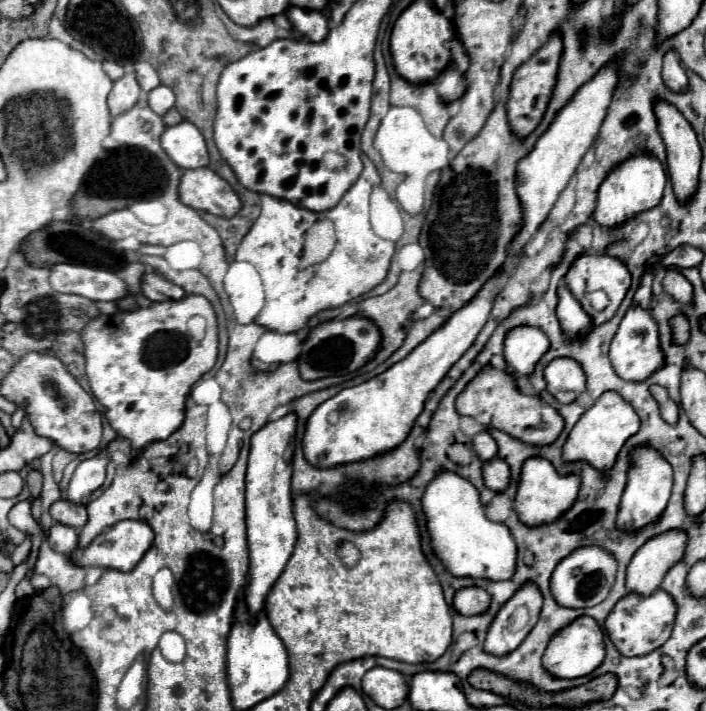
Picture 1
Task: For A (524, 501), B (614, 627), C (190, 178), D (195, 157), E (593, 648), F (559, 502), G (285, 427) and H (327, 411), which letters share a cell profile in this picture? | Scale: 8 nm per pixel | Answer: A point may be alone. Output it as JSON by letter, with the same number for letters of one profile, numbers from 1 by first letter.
{"A":1,"B":2,"C":3,"D":4,"E":5,"F":1,"G":6,"H":7}

